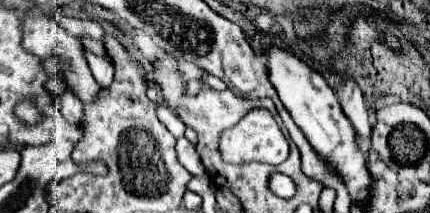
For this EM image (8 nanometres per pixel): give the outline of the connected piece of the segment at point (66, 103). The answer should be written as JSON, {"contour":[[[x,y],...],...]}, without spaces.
{"contour":[[[65,91],[65,93],[61,95],[59,111],[61,111],[61,115],[63,115],[69,123],[81,125],[81,121],[83,121],[83,105],[81,105],[81,101],[79,101],[71,91]]]}

